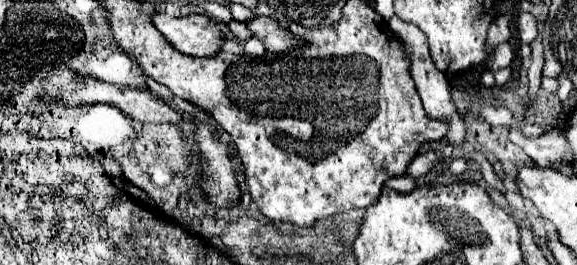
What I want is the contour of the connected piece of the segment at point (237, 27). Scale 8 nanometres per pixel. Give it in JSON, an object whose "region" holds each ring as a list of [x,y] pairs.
{"region":[[[231,20],[231,22],[229,22],[229,28],[231,28],[231,32],[233,32],[237,38],[241,38],[241,40],[247,40],[247,38],[251,38],[251,36],[253,36],[253,32],[247,28],[247,24],[245,24],[245,22]]]}

